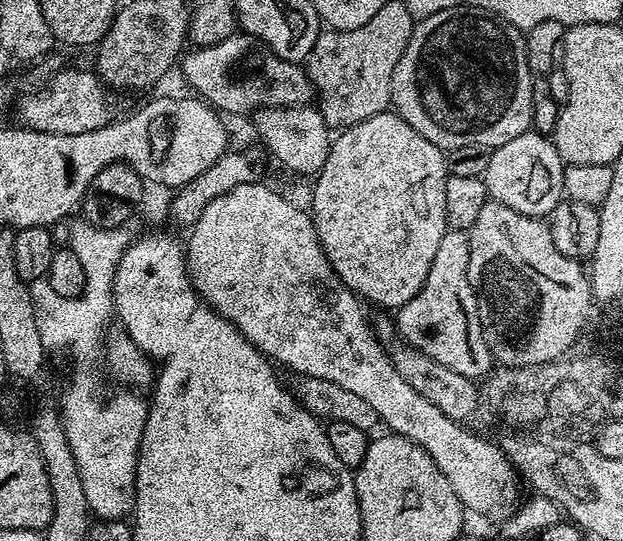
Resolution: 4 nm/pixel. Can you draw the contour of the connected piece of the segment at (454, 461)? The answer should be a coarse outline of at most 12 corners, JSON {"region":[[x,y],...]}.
{"region":[[262,181],[196,216],[194,290],[252,346],[356,393],[467,512],[520,476],[390,363],[313,218]]}

